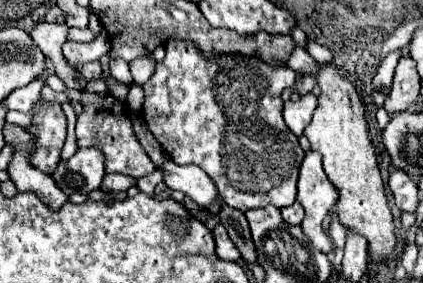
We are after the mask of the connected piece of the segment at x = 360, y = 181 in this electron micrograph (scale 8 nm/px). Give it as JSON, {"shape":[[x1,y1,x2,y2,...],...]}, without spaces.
{"shape":[[317,63,317,69,319,71,315,79,321,93,317,95,319,103,313,113,313,121,305,129,305,135,311,141,311,149,323,155,325,173,339,189,339,201,335,205,335,213,339,215,341,223,347,229,365,235,365,239,369,241,371,259,381,261,383,257,391,255,395,247,395,233,393,233,393,215,387,205,385,185,379,173,375,147,367,135,365,107,355,85,333,63,331,65]]}

